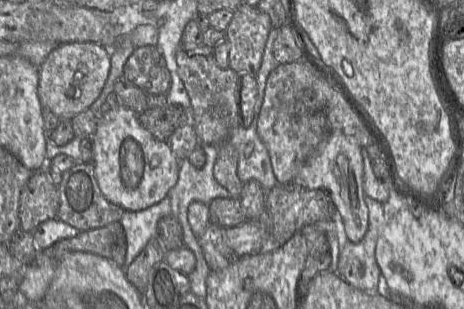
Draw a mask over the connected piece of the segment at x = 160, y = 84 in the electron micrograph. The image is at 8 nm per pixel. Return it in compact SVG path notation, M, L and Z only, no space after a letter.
M142 46L128 58L123 77L147 95L167 95L171 74L157 46Z

